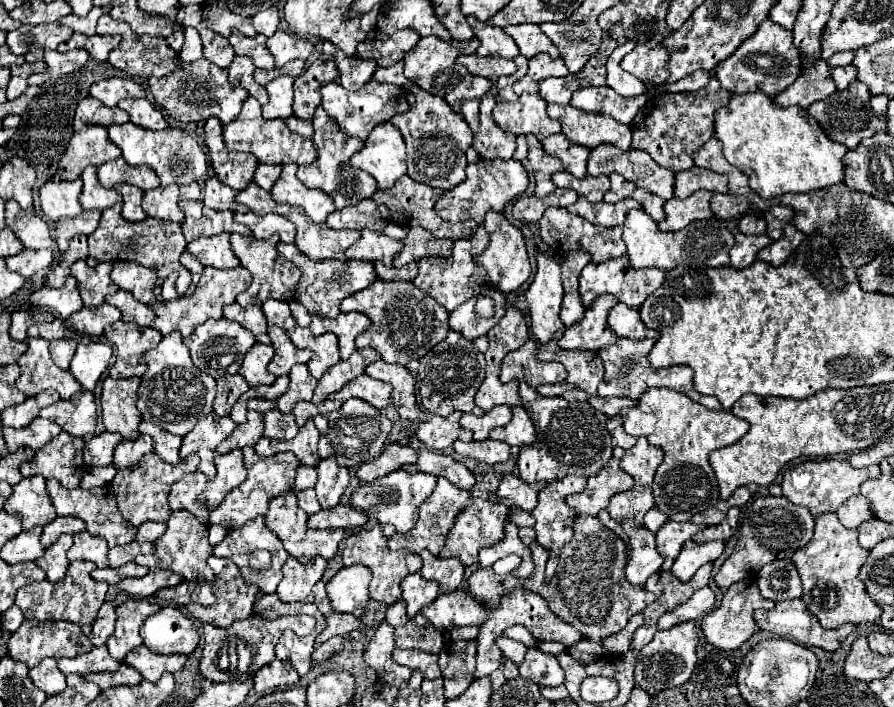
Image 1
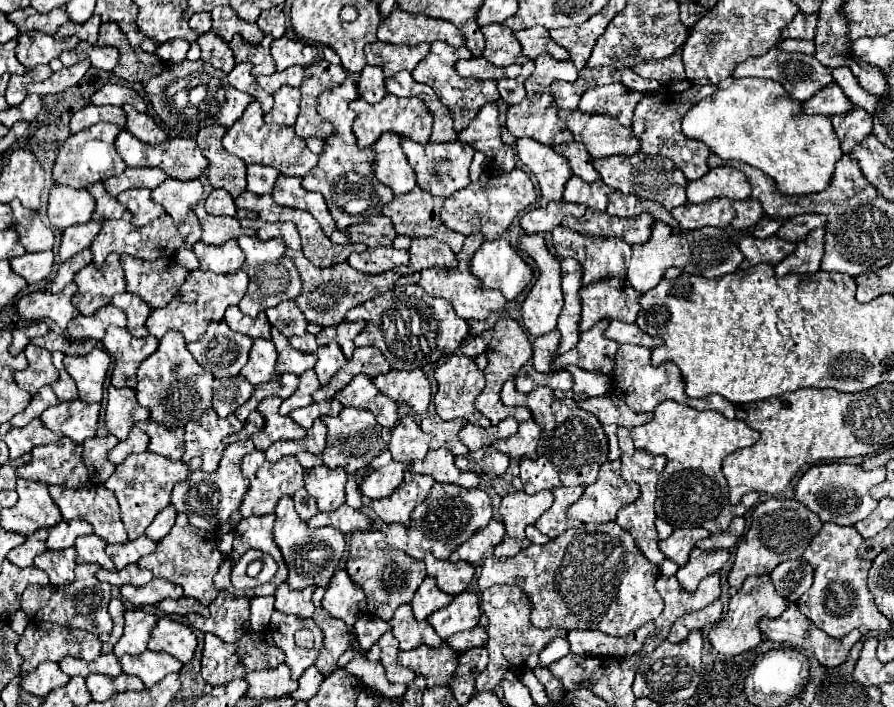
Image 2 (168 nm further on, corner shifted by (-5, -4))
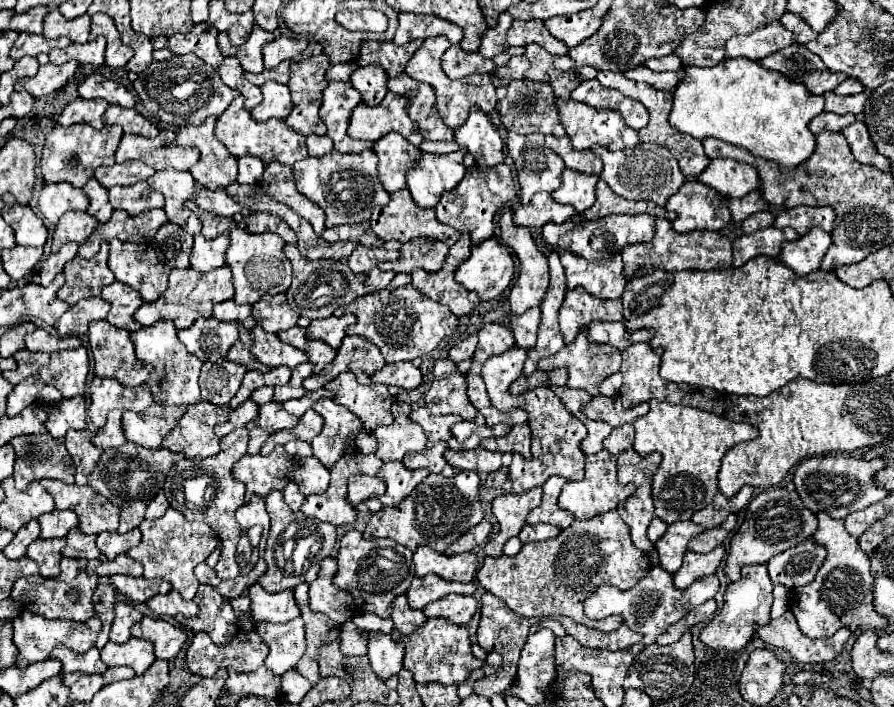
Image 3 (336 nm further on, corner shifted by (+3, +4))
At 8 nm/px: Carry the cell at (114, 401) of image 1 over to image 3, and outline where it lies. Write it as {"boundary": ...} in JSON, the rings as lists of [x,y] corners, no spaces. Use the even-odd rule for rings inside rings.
{"boundary":[[[94,377],[90,383],[90,419],[96,427],[102,427],[106,423],[106,415],[112,409],[120,411],[144,411],[154,403],[154,397],[150,395],[146,385],[138,385],[134,389],[122,387],[116,379],[100,379]]]}

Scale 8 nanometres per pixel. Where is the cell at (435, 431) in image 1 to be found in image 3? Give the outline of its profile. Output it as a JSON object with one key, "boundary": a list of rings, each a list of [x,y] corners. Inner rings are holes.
{"boundary":[[[418,407],[418,409],[414,409],[410,413],[410,419],[424,429],[424,433],[428,437],[428,447],[436,445],[438,441],[446,441],[450,449],[454,449],[454,451],[462,449],[460,443],[450,433],[450,427],[456,421],[460,421],[458,415],[440,415],[440,417],[434,417],[426,407]]]}

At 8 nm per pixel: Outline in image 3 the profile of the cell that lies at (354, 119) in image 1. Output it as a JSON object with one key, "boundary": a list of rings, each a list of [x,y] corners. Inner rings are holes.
{"boundary":[[[388,93],[384,97],[384,101],[376,107],[358,103],[358,107],[352,113],[350,127],[348,127],[348,135],[352,139],[378,141],[382,135],[386,135],[390,131],[404,135],[414,145],[422,143],[418,125],[406,113],[406,97]]]}

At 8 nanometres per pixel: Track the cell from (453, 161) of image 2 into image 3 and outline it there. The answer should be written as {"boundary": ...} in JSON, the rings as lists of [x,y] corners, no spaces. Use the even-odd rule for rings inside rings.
{"boundary":[[[464,151],[448,155],[428,155],[422,153],[414,171],[408,173],[408,191],[412,199],[422,209],[432,209],[438,205],[442,193],[454,189],[464,177]]]}

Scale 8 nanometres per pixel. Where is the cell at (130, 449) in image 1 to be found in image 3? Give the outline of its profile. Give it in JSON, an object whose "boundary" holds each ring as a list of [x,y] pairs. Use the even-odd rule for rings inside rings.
{"boundary":[[[110,411],[106,425],[96,431],[92,441],[100,449],[120,447],[122,443],[126,443],[126,437],[124,437],[124,431],[122,431],[122,411]]]}

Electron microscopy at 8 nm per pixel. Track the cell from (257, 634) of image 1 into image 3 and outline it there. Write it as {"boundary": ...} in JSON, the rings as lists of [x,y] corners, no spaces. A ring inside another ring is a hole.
{"boundary":[[[238,631],[236,637],[226,645],[214,645],[212,639],[206,633],[196,633],[188,651],[186,651],[186,663],[188,663],[188,669],[194,675],[212,677],[218,669],[234,669],[234,671],[240,671],[240,673],[254,671],[260,665],[264,665],[266,655],[268,655],[268,647],[256,631]]]}

